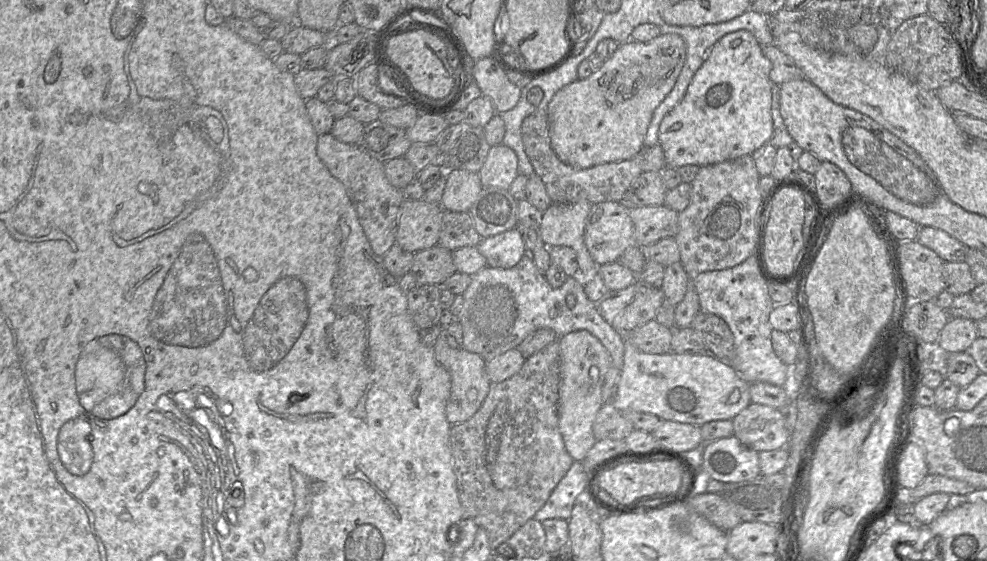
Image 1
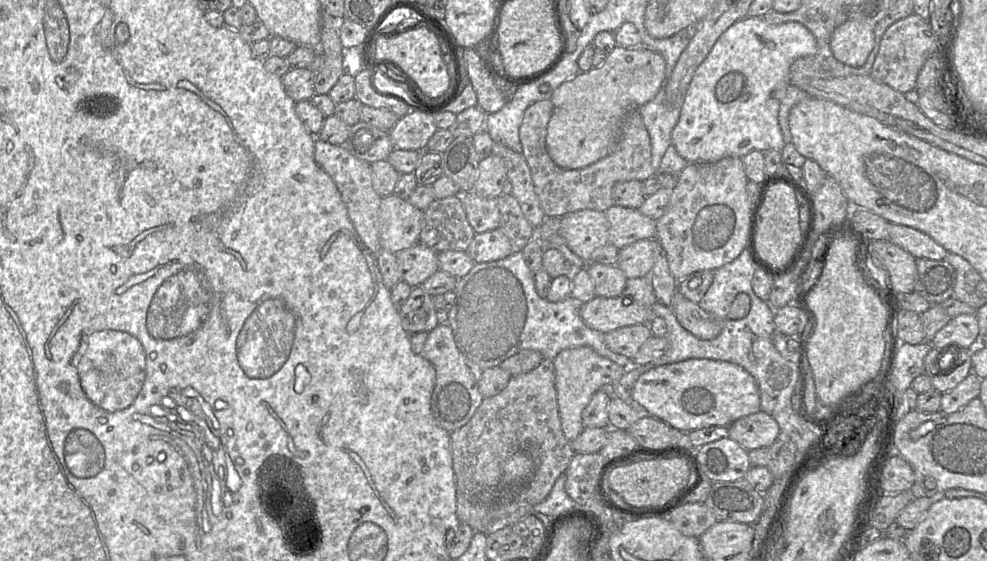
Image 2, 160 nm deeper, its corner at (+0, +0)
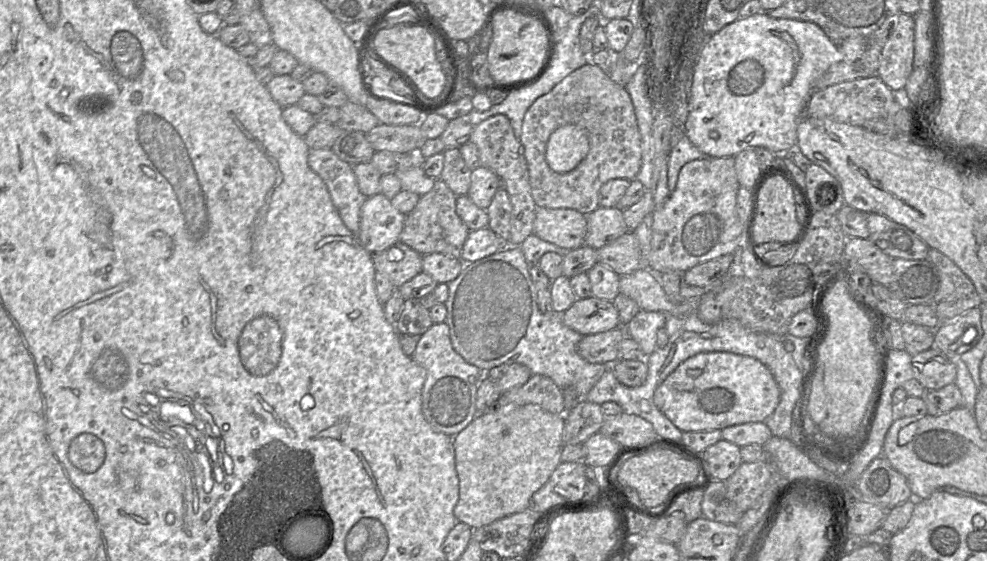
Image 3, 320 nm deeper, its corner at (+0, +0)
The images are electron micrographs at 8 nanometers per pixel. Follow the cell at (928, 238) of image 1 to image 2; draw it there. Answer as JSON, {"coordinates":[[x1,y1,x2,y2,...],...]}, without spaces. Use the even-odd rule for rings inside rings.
{"coordinates":[[888,222,888,240,901,247,914,258,943,260,947,251,929,235,904,225]]}

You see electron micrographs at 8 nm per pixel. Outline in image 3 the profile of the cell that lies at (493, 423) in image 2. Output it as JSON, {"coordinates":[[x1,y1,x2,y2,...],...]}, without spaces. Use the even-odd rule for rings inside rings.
{"coordinates":[[534,374,520,386,501,393,496,406,536,404,556,415,564,415,566,404,562,390,547,376]]}

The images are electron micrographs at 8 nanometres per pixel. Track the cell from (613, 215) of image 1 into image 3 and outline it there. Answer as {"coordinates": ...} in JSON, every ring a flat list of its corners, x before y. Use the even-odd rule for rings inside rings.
{"coordinates":[[537,207,533,234,561,248,573,250,584,245,586,215,568,208]]}

